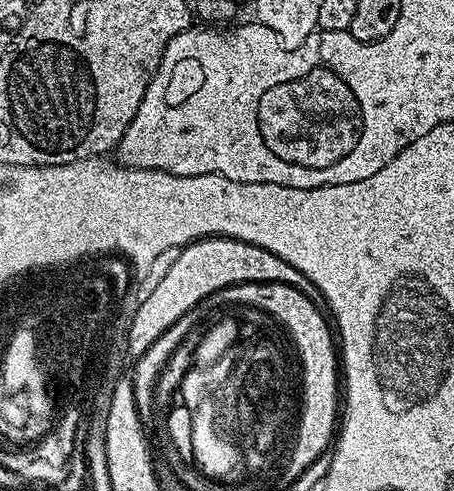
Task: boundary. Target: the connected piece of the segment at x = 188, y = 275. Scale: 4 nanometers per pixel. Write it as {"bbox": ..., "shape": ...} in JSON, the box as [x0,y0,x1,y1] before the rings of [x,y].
{"bbox":[124,236,303,355],"shape":[[[211,236],[195,240],[181,249],[176,264],[165,273],[149,299],[141,304],[131,331],[124,335],[128,342],[138,342],[138,350],[144,355],[157,344],[158,337],[165,330],[172,329],[197,302],[206,297],[209,299],[226,286],[244,282],[283,282],[297,287],[303,281],[302,273],[284,259],[252,243],[239,242],[237,238]]]}

